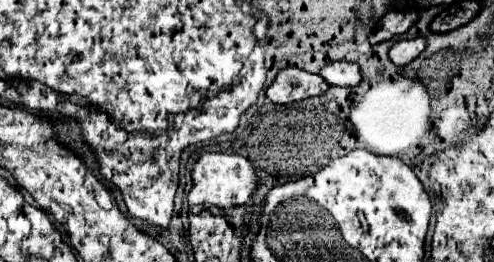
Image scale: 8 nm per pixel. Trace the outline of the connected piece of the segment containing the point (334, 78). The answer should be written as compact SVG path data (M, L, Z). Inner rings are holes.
M348 60L332 62L320 70L320 76L328 80L330 86L358 86L362 82L362 72L360 66Z

